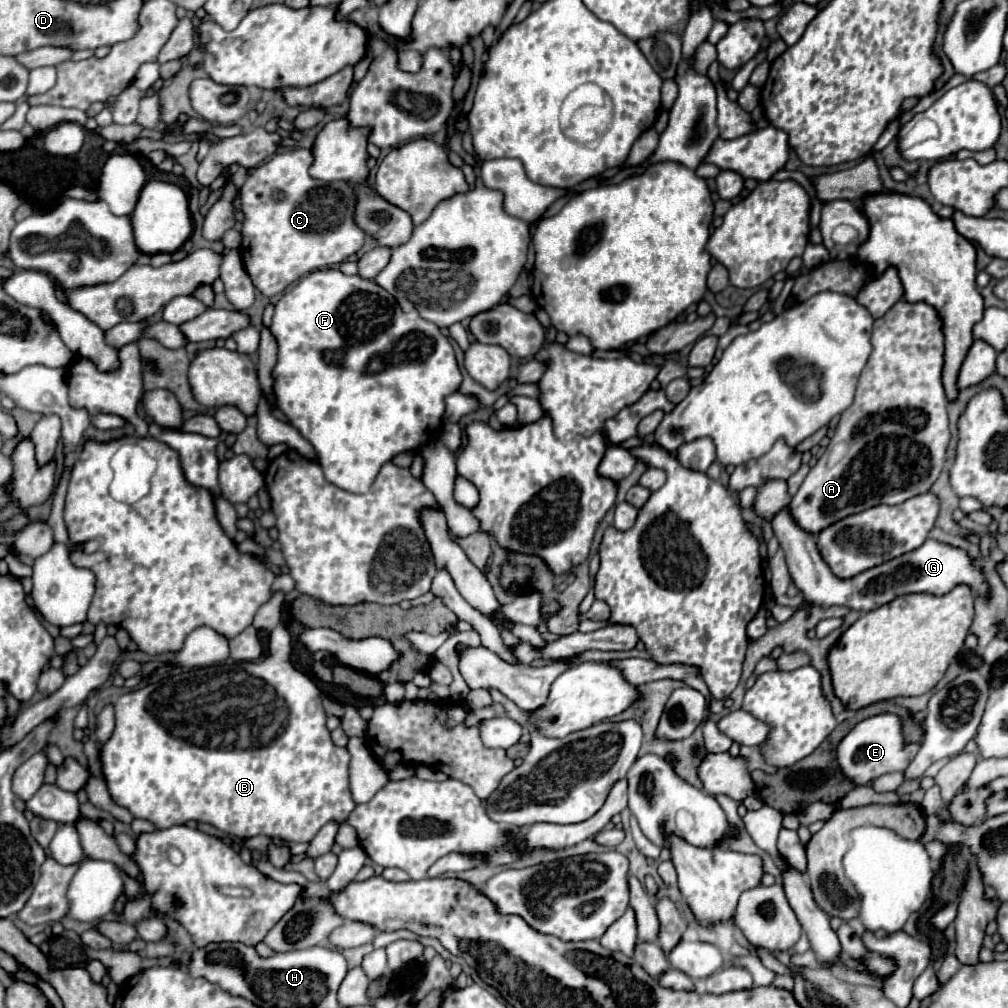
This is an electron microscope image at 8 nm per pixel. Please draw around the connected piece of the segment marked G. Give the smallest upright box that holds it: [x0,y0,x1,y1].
[772,509,988,611]

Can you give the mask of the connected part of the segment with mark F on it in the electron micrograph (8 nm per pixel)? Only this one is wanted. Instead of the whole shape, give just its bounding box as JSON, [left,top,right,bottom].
[270,269,462,493]

